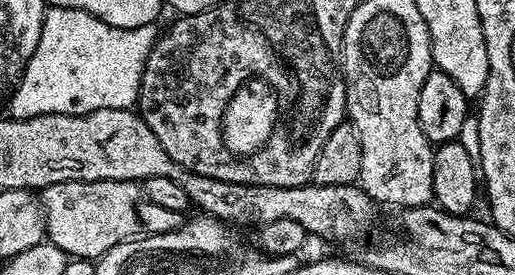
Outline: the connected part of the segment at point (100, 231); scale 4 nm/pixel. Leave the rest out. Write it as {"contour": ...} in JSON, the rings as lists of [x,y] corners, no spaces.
{"contour":[[[65,182],[52,183],[39,194],[41,213],[45,216],[45,233],[70,259],[102,258],[111,248],[130,238],[171,232],[181,225],[181,214],[162,208],[145,195],[136,182]]]}

